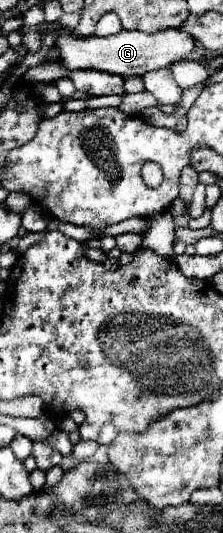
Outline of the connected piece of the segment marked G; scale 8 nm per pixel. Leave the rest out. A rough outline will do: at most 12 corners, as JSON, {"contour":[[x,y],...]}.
{"contour":[[58,21],[58,61],[122,77],[168,69],[196,51],[182,29],[78,39]]}

